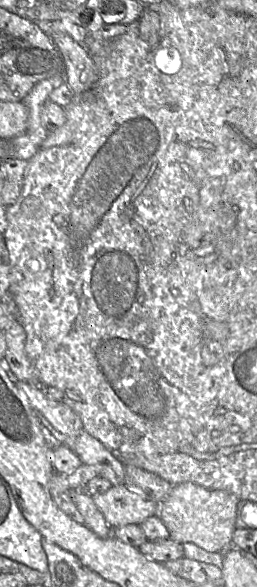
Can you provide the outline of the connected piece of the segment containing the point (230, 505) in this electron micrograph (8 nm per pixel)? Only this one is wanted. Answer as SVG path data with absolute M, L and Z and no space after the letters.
M195 483L172 485L169 494L161 501L158 516L168 529L170 539L192 543L208 552L226 552L232 547L236 529L237 507L240 500L223 490L210 490Z

